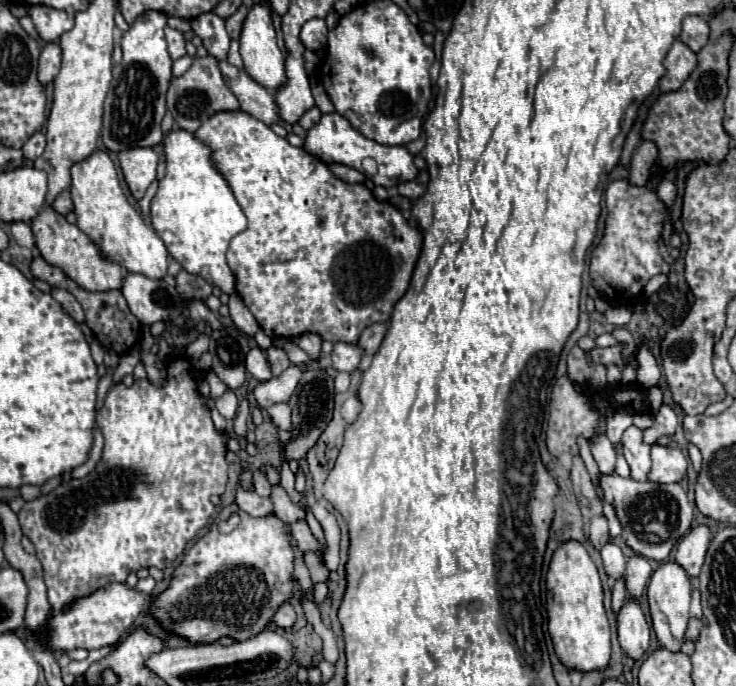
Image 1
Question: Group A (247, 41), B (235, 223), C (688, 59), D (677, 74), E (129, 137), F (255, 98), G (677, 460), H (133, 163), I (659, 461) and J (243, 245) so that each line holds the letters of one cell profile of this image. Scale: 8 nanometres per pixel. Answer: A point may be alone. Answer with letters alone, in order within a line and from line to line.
A
B
C D
E
F
G I
H
J

